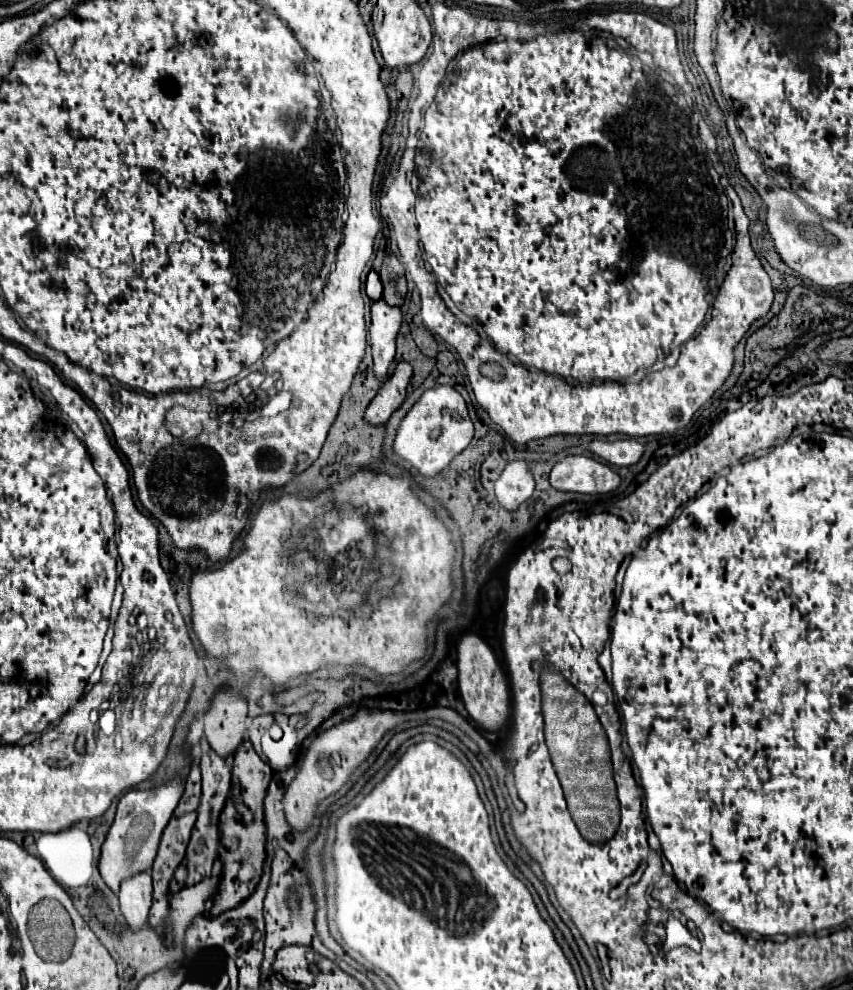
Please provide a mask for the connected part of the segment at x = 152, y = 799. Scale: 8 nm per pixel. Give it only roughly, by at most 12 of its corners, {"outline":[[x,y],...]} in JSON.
{"outline":[[185,777],[131,789],[117,805],[99,859],[115,893],[151,869]]}

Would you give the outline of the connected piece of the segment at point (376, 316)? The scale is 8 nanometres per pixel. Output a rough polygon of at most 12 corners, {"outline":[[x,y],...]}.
{"outline":[[371,305],[373,373],[385,381],[395,359],[401,309]]}

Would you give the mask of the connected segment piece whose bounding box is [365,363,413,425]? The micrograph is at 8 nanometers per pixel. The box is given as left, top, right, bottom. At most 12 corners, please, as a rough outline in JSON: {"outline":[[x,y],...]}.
{"outline":[[399,363],[365,411],[369,425],[385,425],[405,401],[411,365]]}

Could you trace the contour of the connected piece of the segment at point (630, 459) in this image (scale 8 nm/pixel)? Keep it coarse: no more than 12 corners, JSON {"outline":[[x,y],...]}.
{"outline":[[593,439],[589,449],[617,467],[635,465],[645,445]]}

